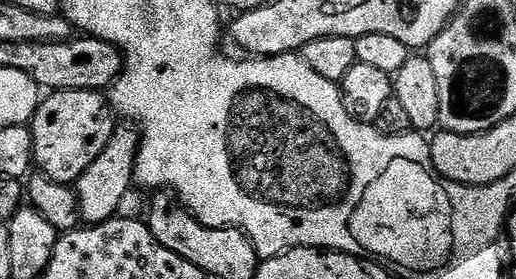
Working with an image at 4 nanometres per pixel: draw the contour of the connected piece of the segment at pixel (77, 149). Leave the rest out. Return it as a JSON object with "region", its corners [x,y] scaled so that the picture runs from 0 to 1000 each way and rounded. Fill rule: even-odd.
{"region":[[[107,326],[91,337],[76,366],[74,401],[56,444],[58,487],[66,509],[66,581],[72,609],[110,656],[149,659],[163,606],[171,606],[171,591],[178,591],[178,577],[194,563],[202,520],[209,520],[209,505],[221,484],[223,452],[223,401],[207,344],[196,326]]]}

